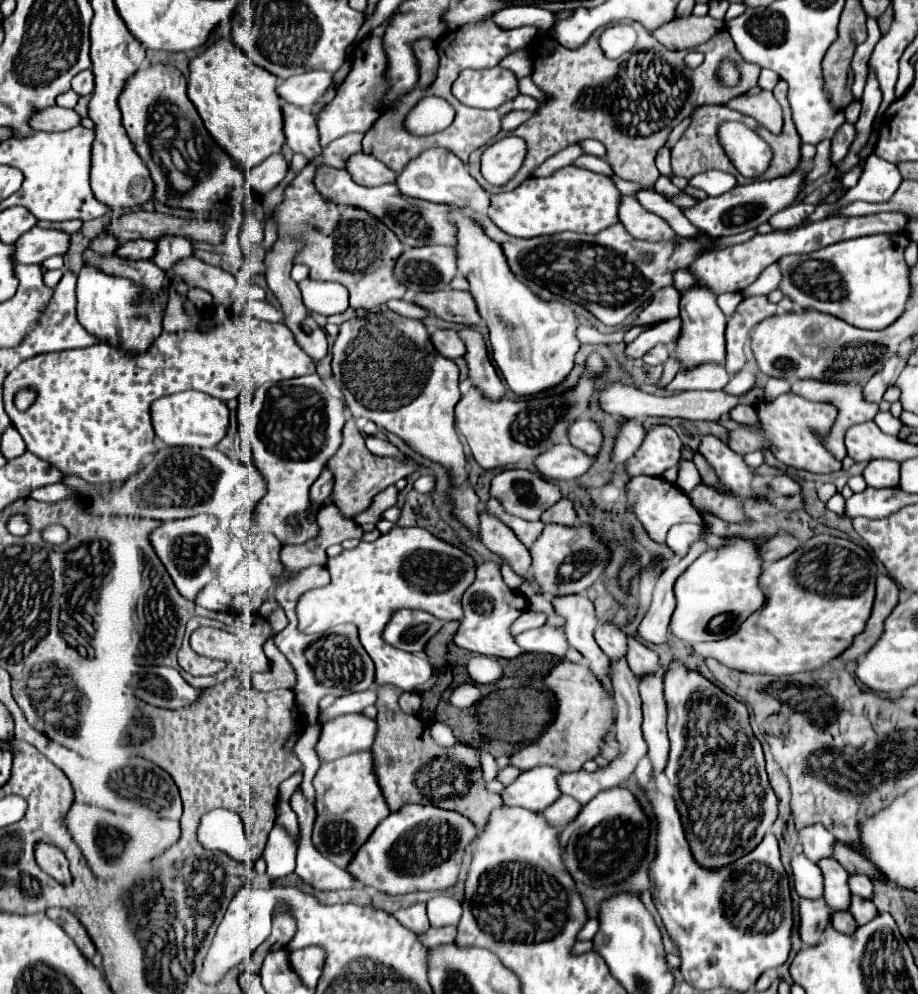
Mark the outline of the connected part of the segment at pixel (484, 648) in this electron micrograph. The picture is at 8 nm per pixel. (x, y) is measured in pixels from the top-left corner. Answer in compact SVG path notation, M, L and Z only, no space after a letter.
M483 563L477 567L475 581L463 593L463 619L459 621L459 629L453 635L453 643L479 655L513 659L523 651L521 647L517 647L513 635L509 633L509 627L525 609L527 609L527 599L521 593L511 591L503 583L499 567L495 563Z

